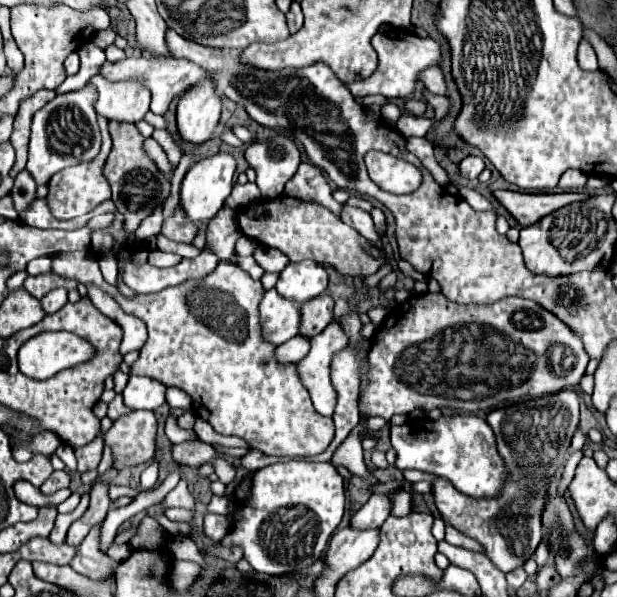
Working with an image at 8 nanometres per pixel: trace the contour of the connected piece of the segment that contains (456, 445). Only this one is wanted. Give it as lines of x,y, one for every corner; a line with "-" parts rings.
456,415
456,417
440,417
438,421
408,421
406,425
392,425
390,427
390,439
392,447
396,451
396,467
400,471
404,469
418,469
418,471
428,471
436,473
442,479
448,479
460,493
470,495
474,499
496,499
502,495
504,485
508,483
508,471
506,463
500,457
496,449
496,437
490,425
476,417
476,415

